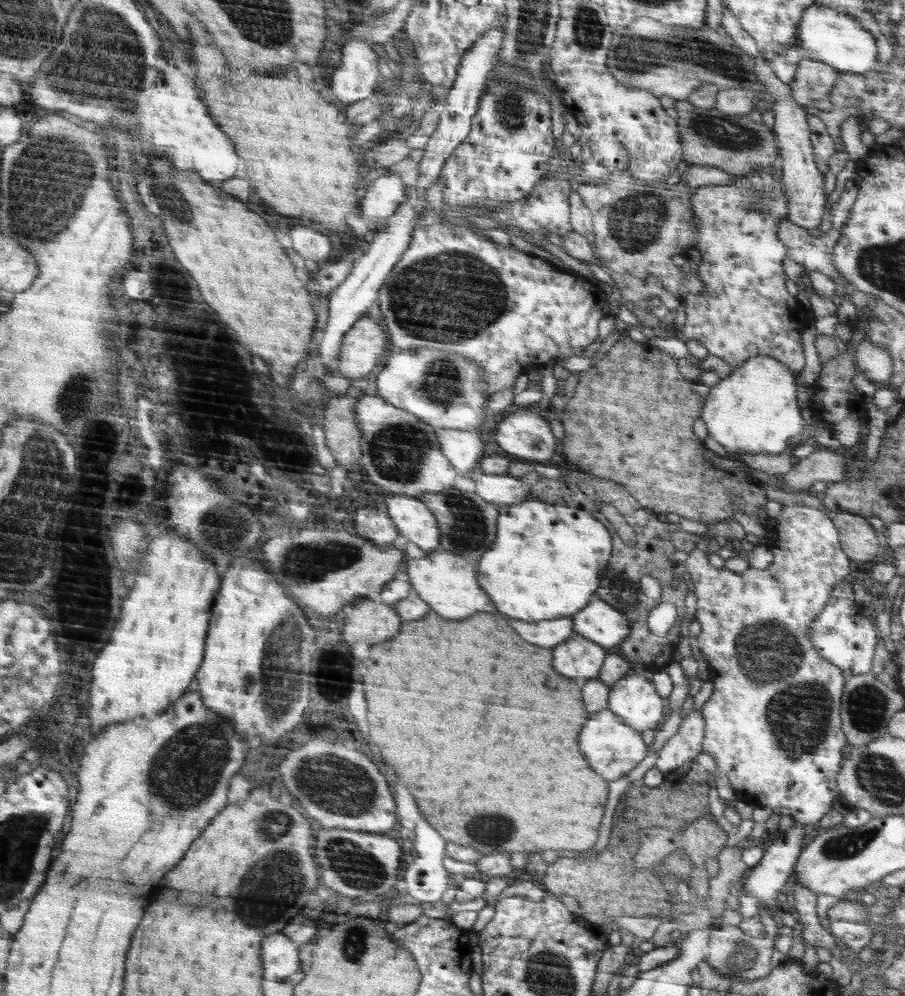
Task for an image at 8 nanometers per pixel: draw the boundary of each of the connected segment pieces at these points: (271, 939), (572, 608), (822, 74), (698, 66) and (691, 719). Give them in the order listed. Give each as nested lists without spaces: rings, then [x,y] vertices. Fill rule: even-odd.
[[[284,934],[268,936],[268,940],[264,940],[264,978],[282,980],[301,971],[301,948]]]
[[[534,498],[518,504],[499,505],[494,546],[482,554],[477,564],[480,564],[480,584],[484,584],[484,591],[502,615],[538,621],[570,617],[587,607],[590,598],[602,586],[613,547],[609,531],[584,509],[566,504],[552,506],[546,502]]]
[[[802,56],[798,62],[794,80],[788,83],[792,89],[794,101],[801,105],[812,105],[814,100],[827,98],[841,73],[841,70],[820,59]]]
[[[639,18],[630,27],[616,30],[616,42],[611,44],[607,66],[616,80],[628,88],[642,88],[657,97],[670,96],[679,101],[686,100],[704,83],[712,83],[720,90],[744,86],[760,91],[762,84],[755,71],[756,64],[752,64],[752,56],[732,44],[734,42],[721,29],[704,26],[694,32],[662,26],[650,18]]]
[[[694,709],[684,717],[678,732],[658,751],[658,758],[653,767],[664,774],[683,767],[685,763],[702,753],[704,732],[706,732],[704,715],[702,711]]]

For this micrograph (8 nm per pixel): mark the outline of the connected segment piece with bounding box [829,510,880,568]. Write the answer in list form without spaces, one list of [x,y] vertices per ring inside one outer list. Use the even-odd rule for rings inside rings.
[[[839,510],[829,514],[836,529],[839,530],[839,539],[843,541],[843,551],[851,557],[853,563],[860,568],[867,568],[873,563],[880,542],[876,538],[875,530],[862,514]]]

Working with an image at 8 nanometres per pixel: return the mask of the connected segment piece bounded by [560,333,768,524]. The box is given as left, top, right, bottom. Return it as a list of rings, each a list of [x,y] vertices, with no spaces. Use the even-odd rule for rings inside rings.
[[[649,333],[647,338],[644,336],[643,342],[636,342],[632,336],[623,334],[595,367],[579,372],[578,385],[573,397],[566,403],[561,419],[565,438],[560,440],[560,444],[566,459],[570,461],[571,467],[625,487],[632,497],[650,511],[660,513],[660,510],[664,510],[664,514],[673,512],[691,521],[714,524],[732,520],[736,516],[736,506],[740,506],[744,514],[756,520],[756,512],[768,504],[768,494],[761,488],[763,483],[745,472],[750,467],[738,458],[722,458],[715,454],[700,436],[696,436],[696,424],[700,424],[703,404],[708,400],[708,391],[703,389],[702,392],[696,392],[696,386],[702,387],[697,380],[690,382],[678,372],[676,360],[652,345]],[[612,424],[618,440],[622,440],[620,444],[624,444],[624,458],[612,458],[612,448],[606,444],[604,434],[610,434],[608,430]],[[596,428],[606,430],[598,444],[592,438]],[[660,480],[666,482],[662,494]]]

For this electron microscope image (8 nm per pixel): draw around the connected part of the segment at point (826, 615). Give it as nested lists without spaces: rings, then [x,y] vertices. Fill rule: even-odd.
[[[850,581],[837,584],[832,589],[827,607],[824,607],[823,611],[816,616],[816,620],[810,624],[812,646],[818,649],[821,657],[842,669],[846,678],[868,673],[872,666],[872,658],[874,658],[874,648],[878,644],[878,634],[872,622],[864,616],[858,616],[860,608],[854,604],[852,596],[854,594],[850,588]]]

